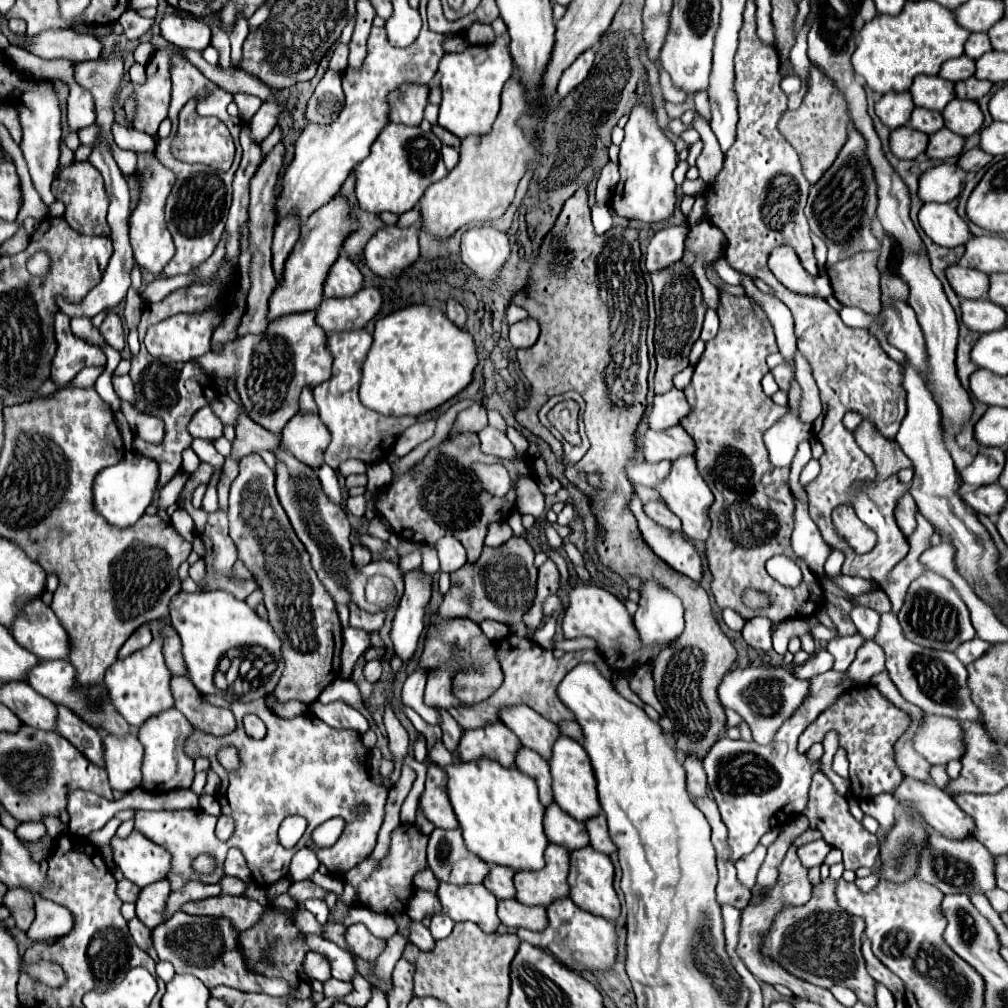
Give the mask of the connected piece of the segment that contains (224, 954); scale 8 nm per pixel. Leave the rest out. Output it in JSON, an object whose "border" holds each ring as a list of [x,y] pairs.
{"border":[[[178,910],[164,924],[152,930],[152,942],[158,958],[168,960],[176,968],[176,974],[194,974],[206,986],[224,984],[242,992],[262,992],[268,996],[282,996],[290,992],[288,982],[280,978],[258,978],[258,982],[254,984],[256,974],[250,974],[246,970],[244,960],[238,952],[238,932],[230,926],[226,918],[216,920],[208,916],[190,916]]]}

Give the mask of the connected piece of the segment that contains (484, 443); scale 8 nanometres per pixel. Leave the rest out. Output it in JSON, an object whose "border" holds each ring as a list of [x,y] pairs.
{"border":[[[486,426],[480,432],[480,450],[498,458],[506,458],[506,460],[516,460],[516,450],[512,446],[512,442],[508,440],[506,434],[494,430],[492,426]]]}

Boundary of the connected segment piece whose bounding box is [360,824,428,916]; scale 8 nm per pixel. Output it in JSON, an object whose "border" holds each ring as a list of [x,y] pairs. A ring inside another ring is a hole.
{"border":[[[400,824],[392,832],[388,854],[378,862],[380,868],[376,868],[376,872],[372,872],[372,876],[368,876],[364,884],[360,884],[360,900],[364,900],[364,906],[370,908],[372,912],[388,916],[404,914],[408,900],[414,894],[412,878],[416,872],[426,868],[426,846],[428,846],[428,836],[424,836],[414,824]]]}

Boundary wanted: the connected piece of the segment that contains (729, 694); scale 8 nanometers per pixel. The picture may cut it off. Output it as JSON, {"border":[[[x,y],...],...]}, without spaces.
{"border":[[[748,666],[748,668],[736,668],[736,670],[728,672],[718,688],[718,694],[720,694],[722,706],[734,710],[750,726],[752,738],[758,744],[768,744],[768,742],[772,742],[772,736],[782,726],[782,722],[788,720],[790,714],[806,698],[808,680],[798,680],[786,668]]]}

